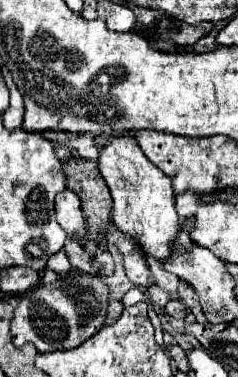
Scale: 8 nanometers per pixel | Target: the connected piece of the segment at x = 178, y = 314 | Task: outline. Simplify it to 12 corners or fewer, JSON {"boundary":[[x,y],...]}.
{"boundary":[[168,301],[164,311],[166,315],[184,319],[186,315],[184,303]]}

